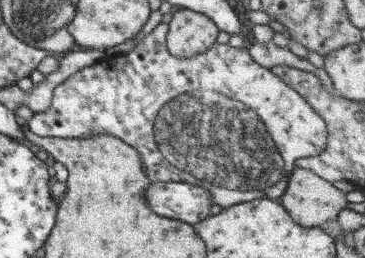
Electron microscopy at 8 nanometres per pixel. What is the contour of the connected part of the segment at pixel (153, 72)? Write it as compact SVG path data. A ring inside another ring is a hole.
M156 23L154 29L139 40L138 44L129 52L113 54L111 57L102 57L94 62L93 65L86 66L68 76L64 82L54 86L49 107L46 107L41 113L32 114L27 121L28 129L38 137L61 137L61 139L112 135L112 137L120 139L122 143L128 144L132 147L132 150L139 154L140 161L144 165L144 175L150 181L190 183L195 184L196 187L204 187L208 191L210 199L212 199L212 204L221 208L227 208L239 203L248 203L248 200L252 199L279 200L285 190L285 184L288 183L289 173L295 168L294 161L300 159L300 157L319 155L325 149L326 130L324 121L312 110L306 100L300 97L300 94L288 87L288 84L285 84L268 68L255 63L250 58L246 48L235 48L228 44L214 42L208 50L200 54L188 58L178 58L168 53L165 46L167 31L167 23ZM194 89L200 89L200 91L210 89L210 91L216 91L216 93L224 93L230 99L236 99L236 101L248 105L250 109L262 107L266 119L270 119L270 115L272 115L272 123L263 124L270 136L270 141L276 147L276 155L282 159L282 177L280 177L280 181L276 181L274 185L270 185L266 189L258 189L258 191L228 189L228 187L220 185L222 179L218 175L210 173L214 169L212 161L202 161L204 167L194 165L198 161L192 161L192 157L196 157L198 153L182 151L184 147L176 147L174 143L168 143L168 141L164 143L164 139L168 137L168 135L164 135L164 131L168 133L168 129L164 129L164 123L168 123L168 119L164 119L164 115L162 115L162 105L166 101L170 101L172 97L176 97L178 93L186 93L186 91L194 91ZM156 137L162 139L160 147L156 143Z

